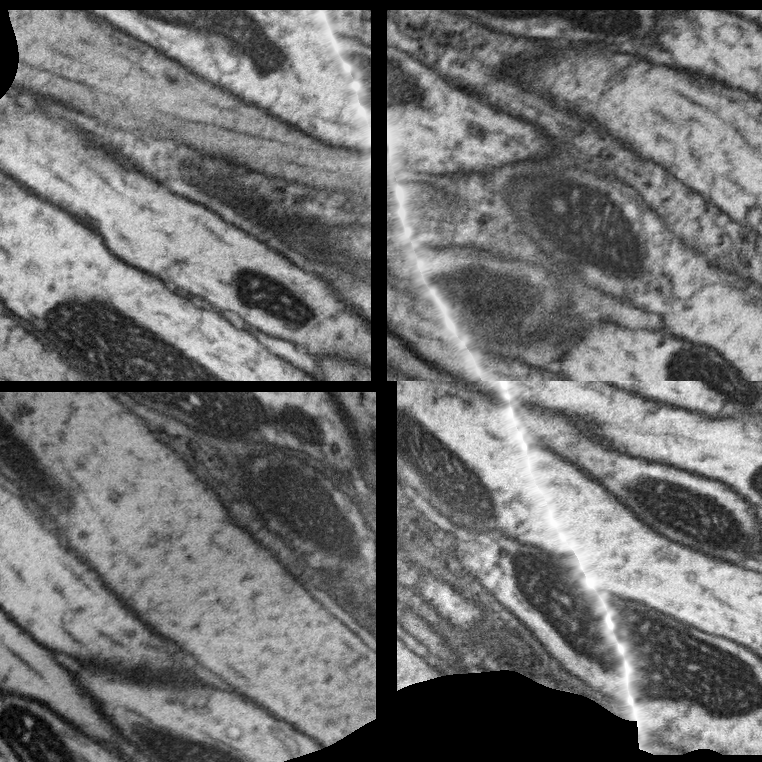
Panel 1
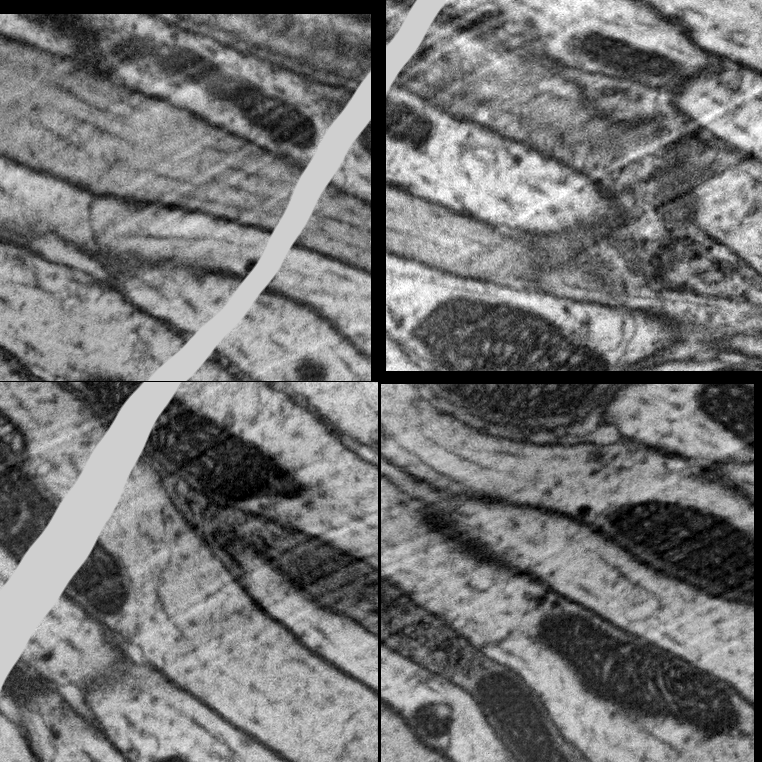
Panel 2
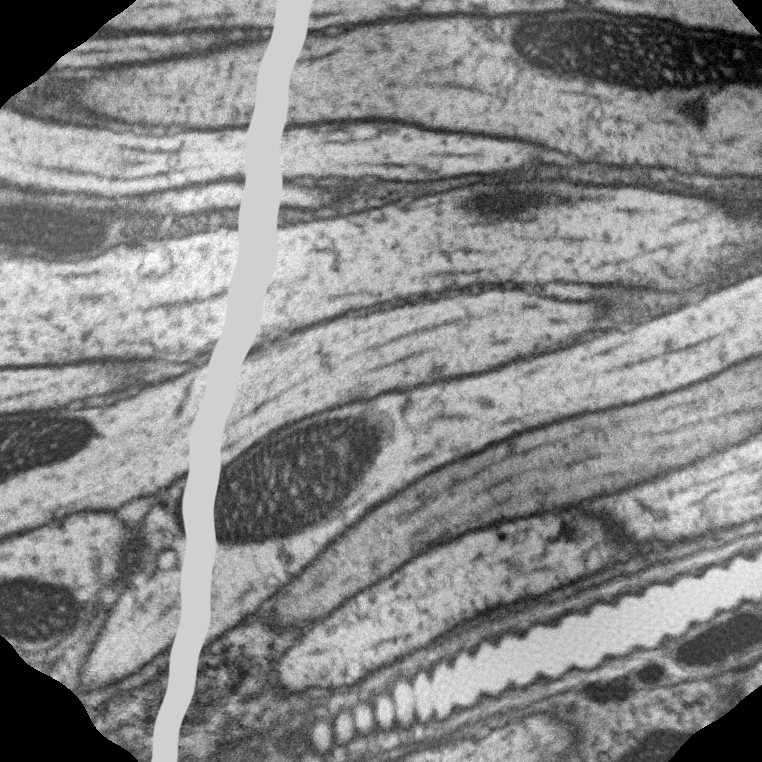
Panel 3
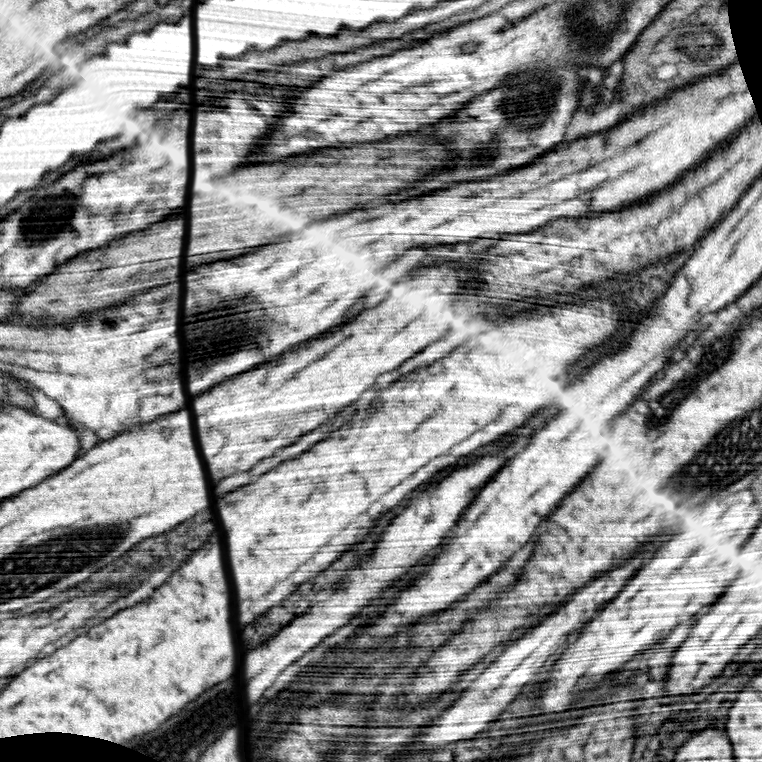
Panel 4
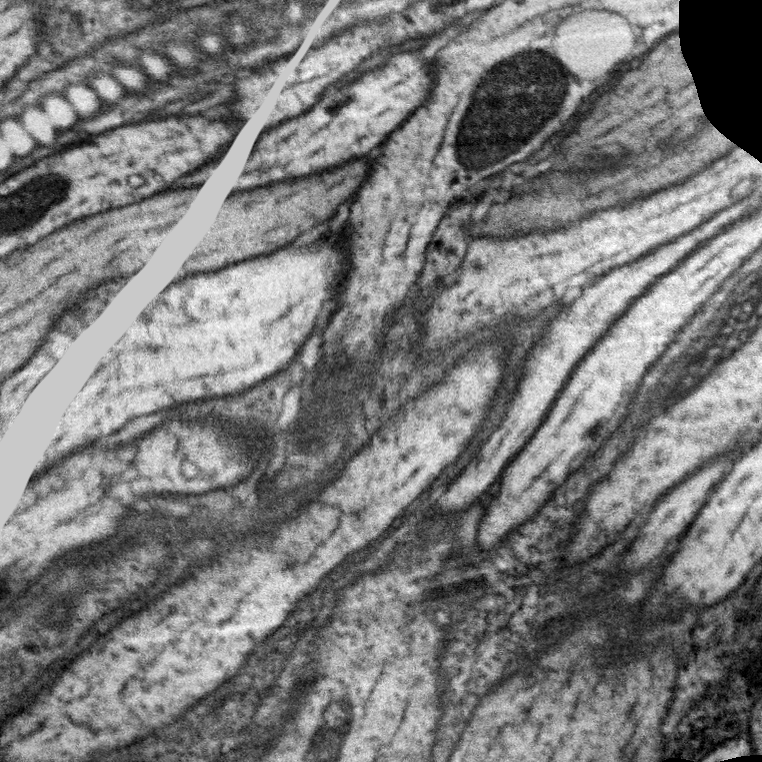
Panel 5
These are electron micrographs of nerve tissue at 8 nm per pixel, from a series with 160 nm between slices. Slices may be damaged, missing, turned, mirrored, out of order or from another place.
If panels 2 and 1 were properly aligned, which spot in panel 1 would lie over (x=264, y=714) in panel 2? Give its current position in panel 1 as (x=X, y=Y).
(x=227, y=647)

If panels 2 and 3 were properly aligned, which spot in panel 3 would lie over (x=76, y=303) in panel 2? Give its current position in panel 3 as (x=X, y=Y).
(x=692, y=269)

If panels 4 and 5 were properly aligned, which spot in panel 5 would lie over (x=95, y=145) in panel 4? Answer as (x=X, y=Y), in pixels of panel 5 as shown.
(x=80, y=131)

